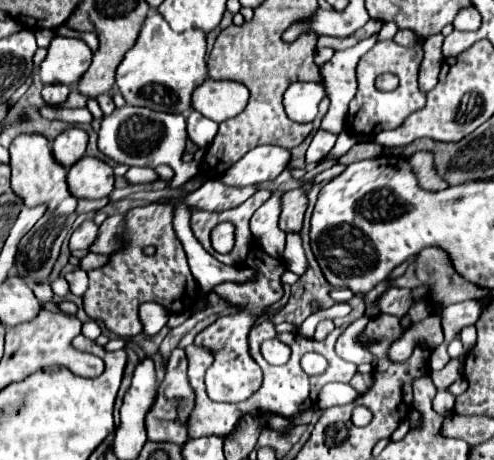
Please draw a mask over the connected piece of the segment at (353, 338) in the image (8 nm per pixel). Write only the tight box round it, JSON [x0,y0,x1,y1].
[335,316,375,364]

